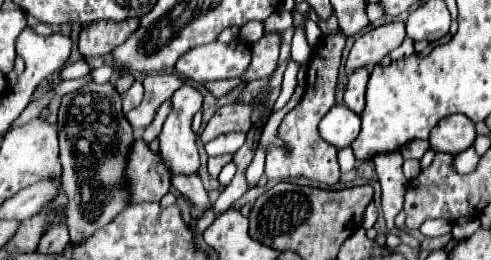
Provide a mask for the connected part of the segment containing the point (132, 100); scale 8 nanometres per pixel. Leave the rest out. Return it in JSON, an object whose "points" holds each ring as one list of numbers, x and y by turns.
{"points":[[135,81,135,83,131,85,131,89,125,93,123,111,127,113,127,111,135,109,135,107,141,103,141,99,143,99,143,83,141,83,141,81]]}

